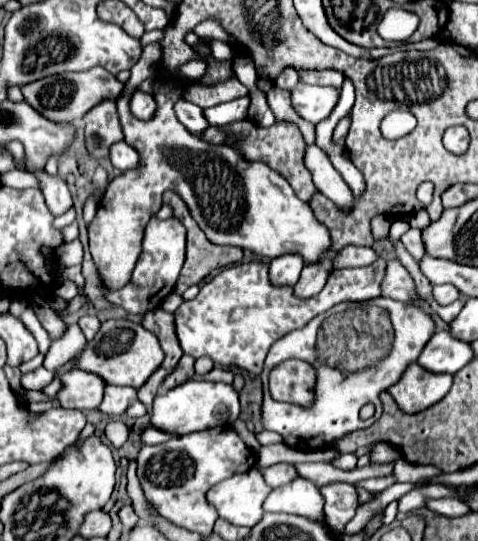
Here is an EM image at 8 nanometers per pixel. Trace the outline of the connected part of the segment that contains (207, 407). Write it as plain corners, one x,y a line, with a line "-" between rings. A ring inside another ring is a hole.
190,380
182,386
172,388
166,394
158,394
152,406
152,426
172,432
176,436
208,430
214,426
228,426
240,414
238,392
232,384
224,382
206,382
206,380

